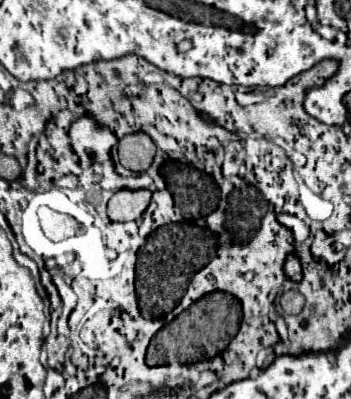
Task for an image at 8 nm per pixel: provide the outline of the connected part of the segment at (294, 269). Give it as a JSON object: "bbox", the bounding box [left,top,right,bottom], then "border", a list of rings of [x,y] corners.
{"bbox":[283,252,301,280],"border":[[[293,252],[293,254],[287,254],[285,258],[285,264],[283,264],[283,272],[285,272],[285,278],[287,280],[301,280],[301,260],[299,256]]]}

